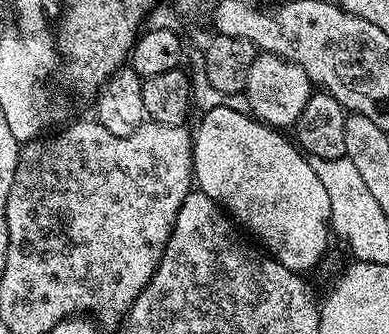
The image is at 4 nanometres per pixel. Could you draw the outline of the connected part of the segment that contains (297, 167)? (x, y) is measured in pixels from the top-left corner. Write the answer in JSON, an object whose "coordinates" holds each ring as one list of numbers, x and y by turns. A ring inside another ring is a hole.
{"coordinates":[[214,106,204,112,207,113,200,118,199,125,193,128,191,146,195,163,193,180,198,191,213,198,213,202,217,202,244,229,247,227,256,236,254,239,281,262,281,266,307,274,310,268,318,266,319,259,327,252,327,239,333,236,328,193,318,181,310,159,288,137,287,141,280,129,272,128,251,114]]}

